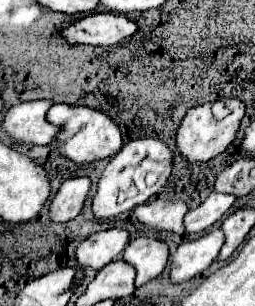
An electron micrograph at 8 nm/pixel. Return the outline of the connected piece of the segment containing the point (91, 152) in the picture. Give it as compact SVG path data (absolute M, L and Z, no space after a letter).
M53 104L47 118L51 118L53 124L63 126L63 130L57 136L57 140L53 142L53 146L55 146L55 150L59 150L63 156L67 156L73 162L85 164L85 162L109 158L109 156L117 154L121 150L121 146L123 146L119 126L107 114L103 114L103 112L95 110L95 108L69 106L69 104Z

